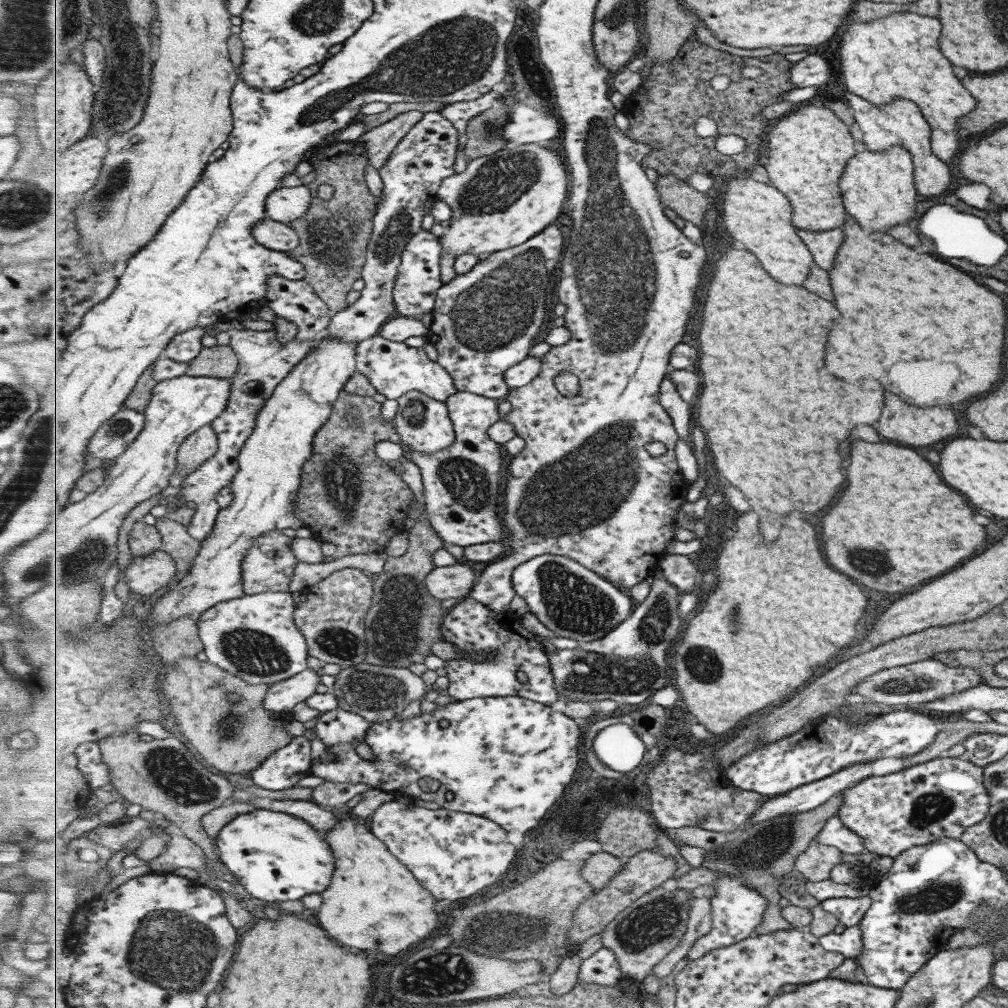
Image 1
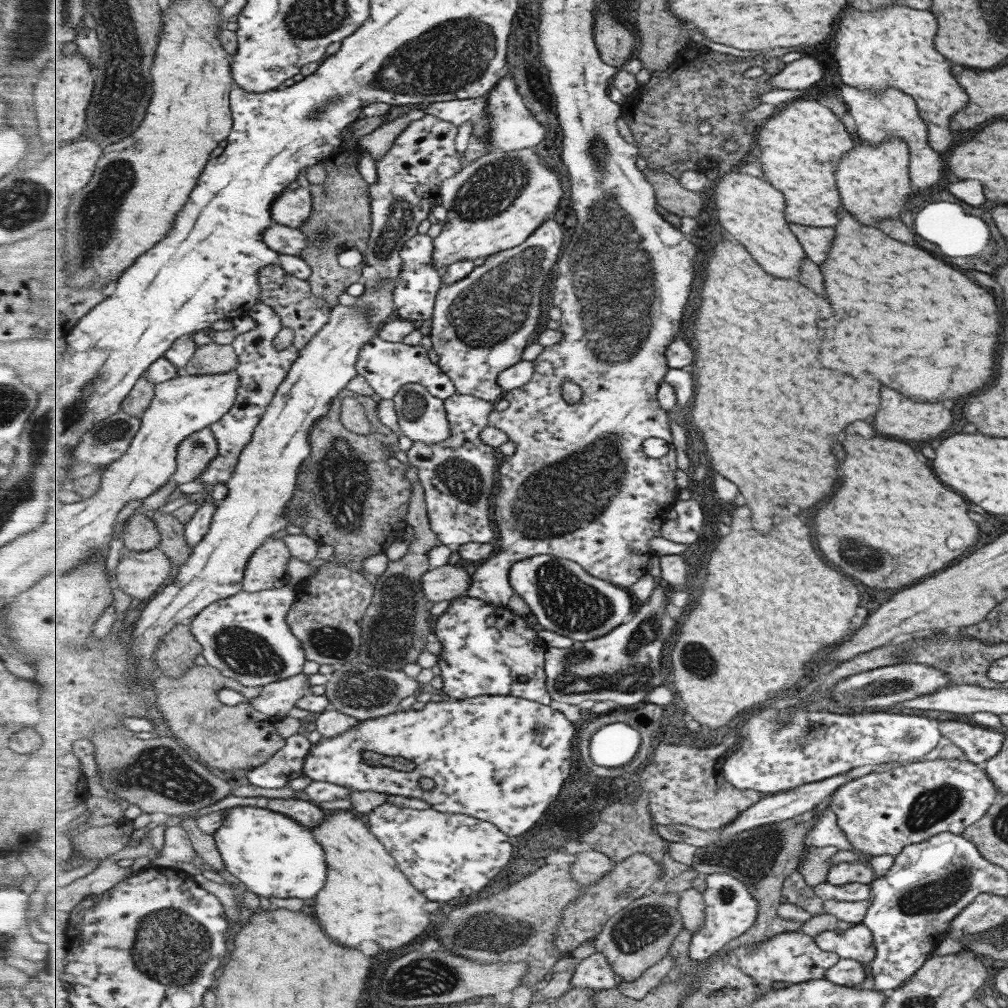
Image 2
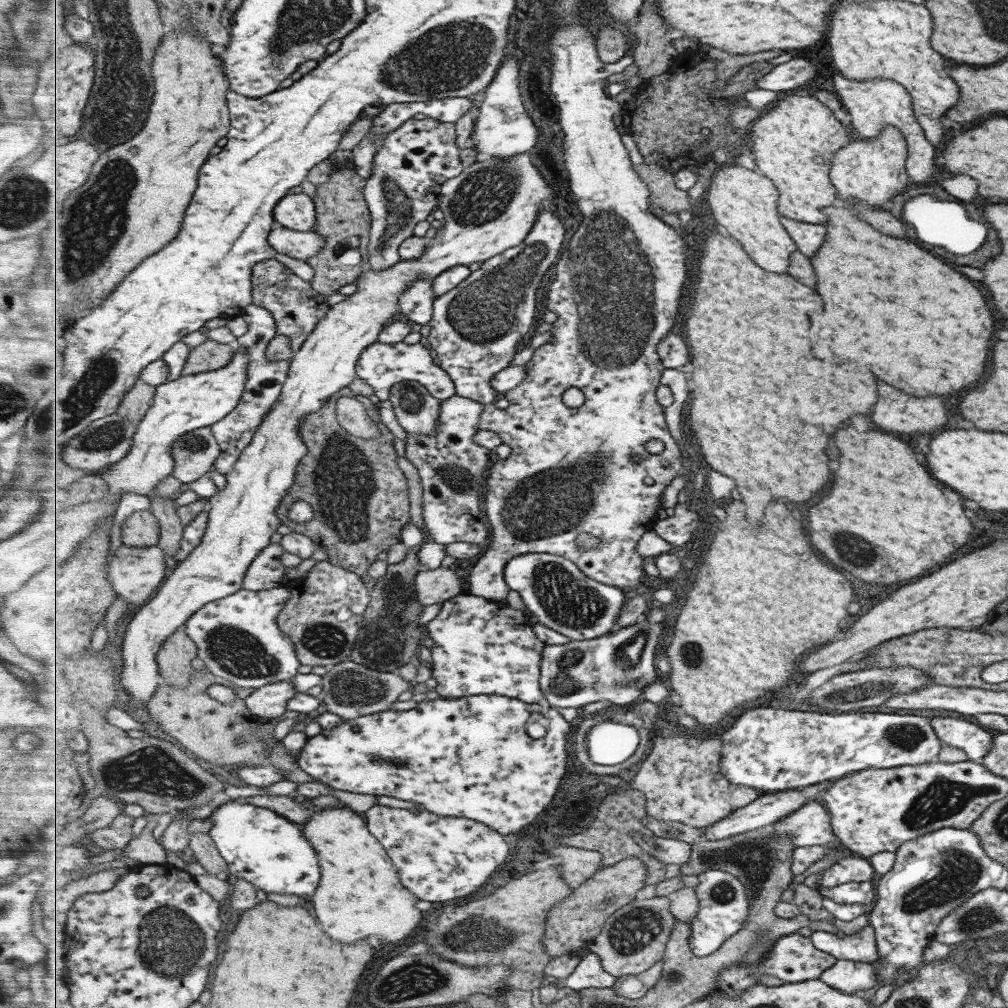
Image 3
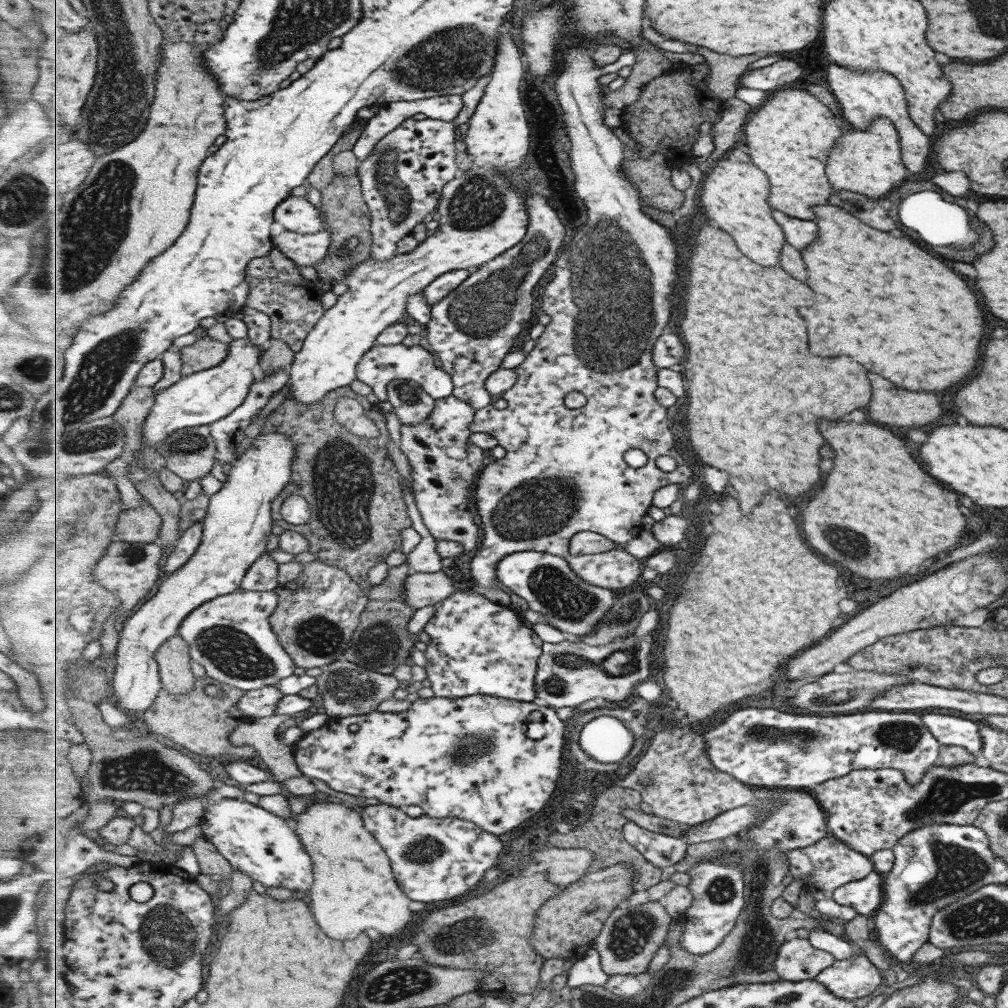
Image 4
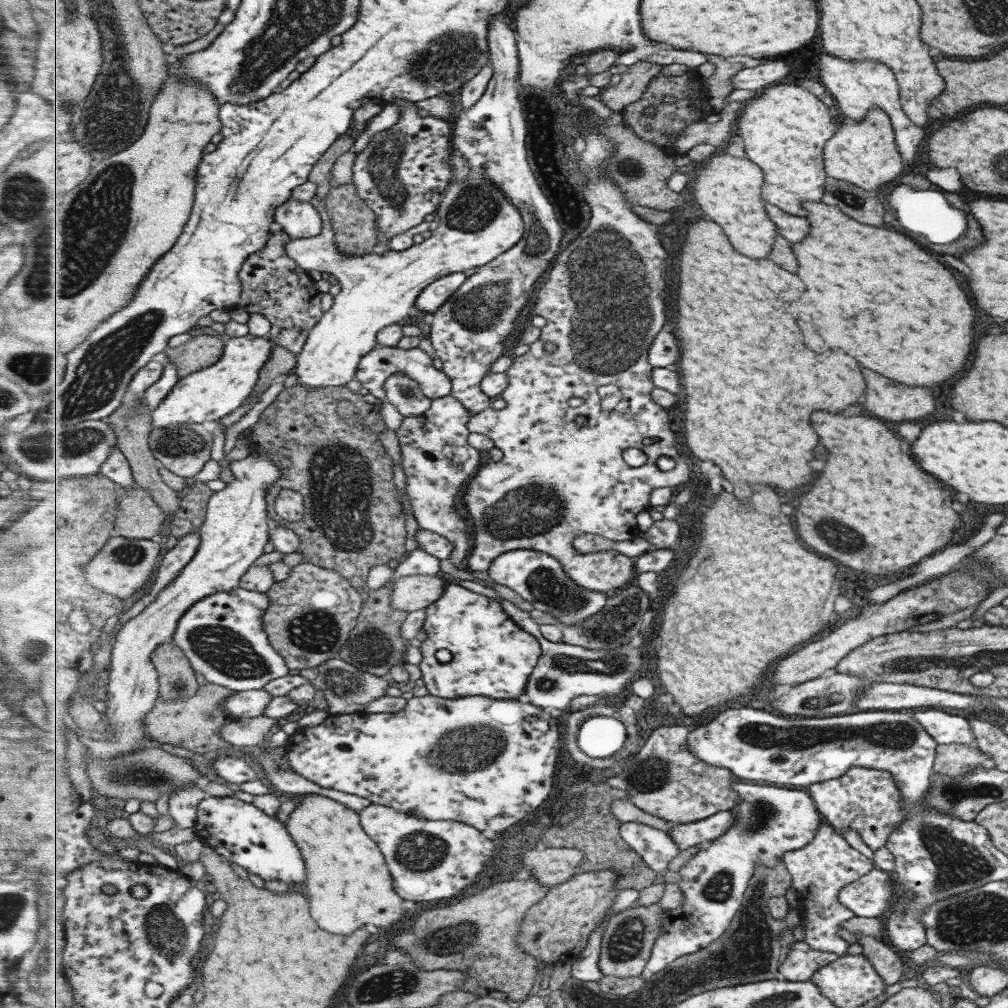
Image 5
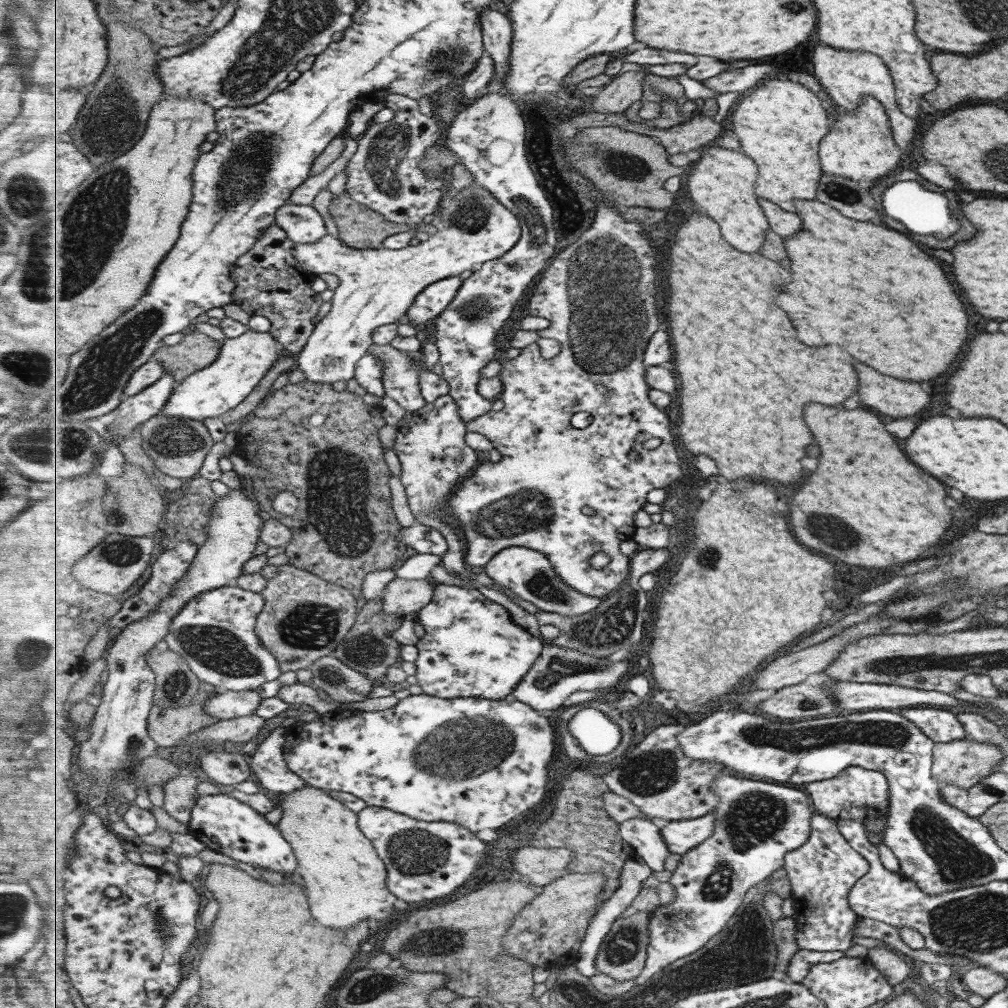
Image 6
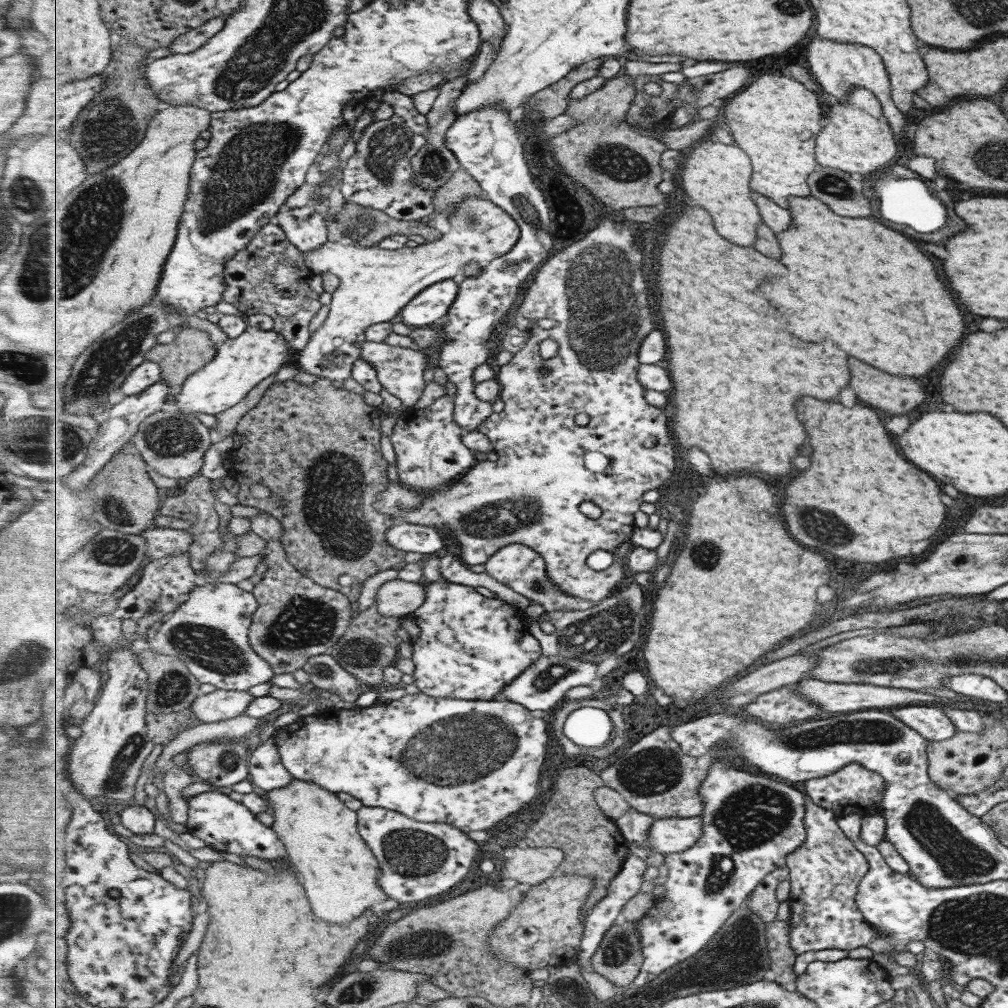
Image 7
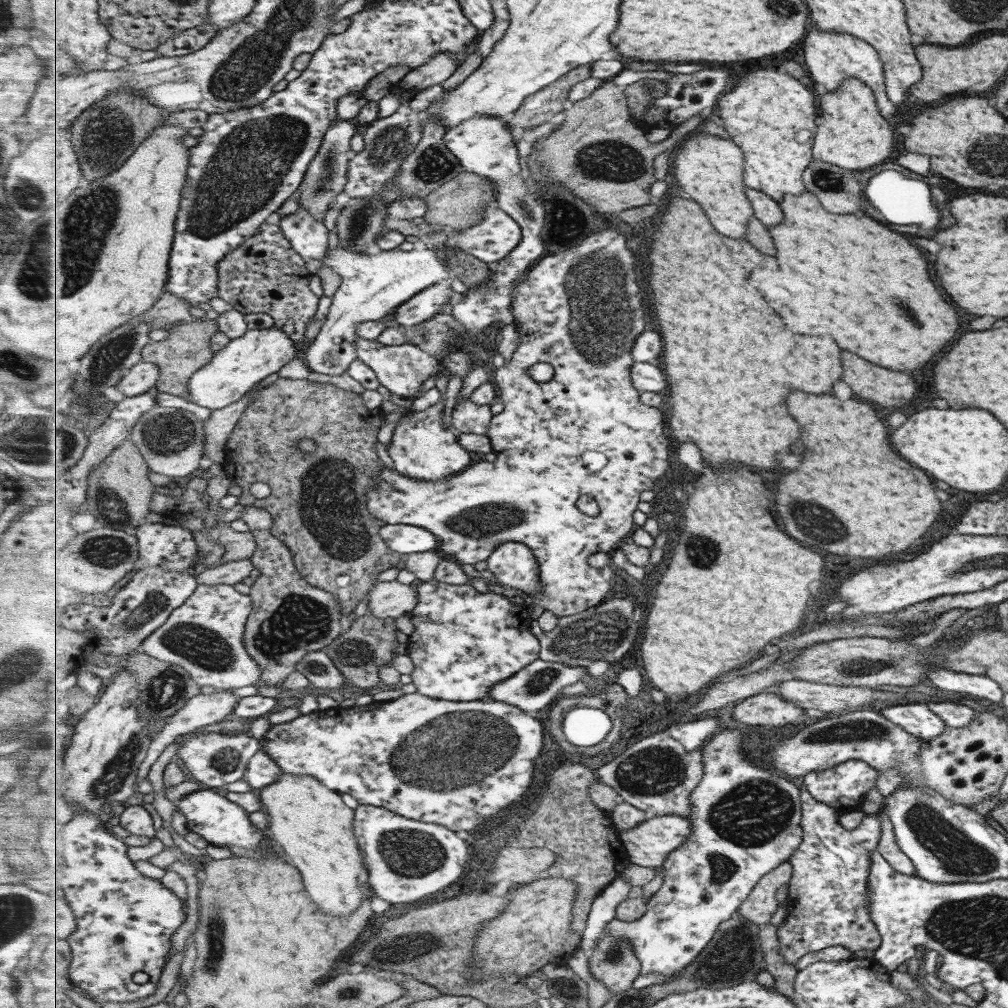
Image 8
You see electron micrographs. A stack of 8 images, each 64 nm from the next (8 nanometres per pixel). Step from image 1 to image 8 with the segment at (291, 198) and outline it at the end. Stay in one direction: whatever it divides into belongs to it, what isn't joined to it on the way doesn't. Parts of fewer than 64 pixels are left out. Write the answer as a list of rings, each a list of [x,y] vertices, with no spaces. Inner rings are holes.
[[[303,207],[285,215],[279,225],[293,248],[303,255],[309,272],[316,277],[319,269],[323,268],[325,253],[329,248],[329,228]]]

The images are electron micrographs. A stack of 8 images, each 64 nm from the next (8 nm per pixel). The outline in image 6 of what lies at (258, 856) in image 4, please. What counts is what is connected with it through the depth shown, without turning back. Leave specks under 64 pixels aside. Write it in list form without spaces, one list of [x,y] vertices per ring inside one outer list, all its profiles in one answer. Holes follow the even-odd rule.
[[[225,794],[202,796],[193,808],[193,819],[187,827],[206,846],[222,852],[240,865],[279,872],[284,878],[299,870],[299,859],[293,845],[285,839],[278,826],[237,797]]]

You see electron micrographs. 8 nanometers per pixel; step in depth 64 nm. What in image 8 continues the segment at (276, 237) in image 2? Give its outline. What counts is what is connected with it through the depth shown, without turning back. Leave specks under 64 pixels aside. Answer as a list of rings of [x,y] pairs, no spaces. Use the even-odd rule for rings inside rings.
[[[491,204],[485,207],[483,221],[471,225],[469,229],[449,233],[449,241],[444,249],[427,248],[420,244],[411,251],[395,249],[369,254],[338,245],[327,251],[323,267],[328,266],[334,270],[342,278],[342,283],[331,298],[332,303],[322,330],[305,351],[305,364],[312,372],[317,371],[319,374],[341,376],[347,373],[352,363],[357,360],[357,342],[360,340],[357,330],[360,324],[367,320],[383,320],[387,316],[393,316],[397,308],[401,304],[409,303],[413,296],[420,295],[437,283],[448,283],[454,276],[446,265],[445,251],[455,254],[461,250],[487,265],[497,264],[516,250],[523,235],[521,225],[515,218],[496,204]]]

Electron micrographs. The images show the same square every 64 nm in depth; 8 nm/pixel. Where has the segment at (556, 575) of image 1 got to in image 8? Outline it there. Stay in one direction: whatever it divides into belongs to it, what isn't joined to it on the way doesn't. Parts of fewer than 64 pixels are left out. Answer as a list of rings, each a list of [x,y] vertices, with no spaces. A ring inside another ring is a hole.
[[[509,542],[497,546],[486,560],[488,570],[501,584],[537,596],[543,592],[541,568],[529,545]]]

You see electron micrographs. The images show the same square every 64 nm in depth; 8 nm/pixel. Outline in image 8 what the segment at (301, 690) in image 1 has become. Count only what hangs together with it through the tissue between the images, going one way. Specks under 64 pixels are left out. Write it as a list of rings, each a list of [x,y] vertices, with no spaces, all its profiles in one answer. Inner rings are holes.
[[[216,690],[216,692],[211,694],[198,694],[194,696],[177,714],[170,717],[169,722],[167,722],[167,726],[161,728],[161,731],[156,734],[155,740],[152,742],[152,746],[149,750],[149,755],[147,759],[139,766],[139,780],[137,783],[145,782],[147,780],[147,775],[151,773],[153,764],[159,760],[159,758],[163,755],[166,748],[171,744],[174,744],[178,738],[182,735],[187,735],[190,732],[194,732],[203,726],[207,726],[209,724],[215,724],[221,722],[221,720],[225,720],[227,716],[231,716],[233,712],[235,712],[235,708],[239,706],[239,702],[241,702],[241,695],[235,695],[233,691],[221,691]]]

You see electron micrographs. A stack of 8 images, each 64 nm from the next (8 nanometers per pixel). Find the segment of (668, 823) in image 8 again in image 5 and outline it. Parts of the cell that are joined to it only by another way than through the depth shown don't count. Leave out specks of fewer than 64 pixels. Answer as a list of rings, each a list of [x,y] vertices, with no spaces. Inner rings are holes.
[[[719,812],[706,820],[691,824],[676,824],[670,828],[669,835],[675,839],[681,850],[695,845],[708,844],[723,836],[738,820],[734,812]]]

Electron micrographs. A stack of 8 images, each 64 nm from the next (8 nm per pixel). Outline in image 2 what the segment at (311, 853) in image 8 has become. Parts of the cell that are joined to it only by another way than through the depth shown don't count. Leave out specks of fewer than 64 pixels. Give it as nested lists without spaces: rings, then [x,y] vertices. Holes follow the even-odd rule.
[[[349,811],[328,812],[326,820],[321,826],[312,828],[316,839],[325,849],[328,860],[328,879],[325,890],[315,900],[316,918],[321,920],[321,926],[329,936],[335,940],[359,948],[363,942],[379,942],[385,950],[399,950],[409,944],[413,944],[417,938],[421,938],[433,924],[431,912],[427,912],[423,906],[429,902],[428,897],[421,893],[397,863],[392,853],[385,845],[369,831],[369,826],[363,824],[357,816]]]

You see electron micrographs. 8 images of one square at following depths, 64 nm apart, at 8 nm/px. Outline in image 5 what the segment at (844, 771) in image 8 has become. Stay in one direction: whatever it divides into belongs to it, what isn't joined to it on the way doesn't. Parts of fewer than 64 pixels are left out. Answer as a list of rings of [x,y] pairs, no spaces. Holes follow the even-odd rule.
[[[853,767],[845,775],[813,784],[808,790],[827,825],[831,825],[839,834],[845,828],[855,830],[859,840],[874,852],[877,848],[884,847],[892,829],[906,820],[906,812],[902,810],[904,800],[897,787],[889,772]]]

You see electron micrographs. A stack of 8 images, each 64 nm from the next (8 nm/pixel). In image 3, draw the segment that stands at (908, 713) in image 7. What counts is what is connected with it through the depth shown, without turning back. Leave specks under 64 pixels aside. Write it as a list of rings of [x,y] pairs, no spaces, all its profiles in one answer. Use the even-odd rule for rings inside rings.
[[[933,716],[929,723],[941,744],[963,751],[968,761],[983,759],[993,746],[993,731],[978,724],[945,716]]]

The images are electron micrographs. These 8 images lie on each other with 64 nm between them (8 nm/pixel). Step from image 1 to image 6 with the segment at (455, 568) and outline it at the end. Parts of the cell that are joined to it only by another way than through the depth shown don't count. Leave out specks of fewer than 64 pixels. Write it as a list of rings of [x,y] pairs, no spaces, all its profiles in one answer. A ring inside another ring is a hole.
[[[397,577],[385,588],[383,596],[384,609],[389,614],[402,616],[418,613],[433,600],[437,582],[431,577],[419,580],[407,580]]]

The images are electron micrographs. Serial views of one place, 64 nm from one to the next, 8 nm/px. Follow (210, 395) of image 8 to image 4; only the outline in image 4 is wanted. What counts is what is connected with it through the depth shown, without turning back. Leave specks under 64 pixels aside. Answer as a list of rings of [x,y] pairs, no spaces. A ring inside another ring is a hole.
[[[247,338],[233,340],[229,348],[229,356],[224,363],[215,368],[209,368],[209,370],[183,376],[179,382],[163,389],[156,396],[155,405],[147,416],[145,430],[143,430],[145,449],[141,449],[139,459],[130,461],[129,478],[136,487],[145,483],[145,480],[153,478],[163,468],[167,468],[167,461],[161,457],[161,453],[157,452],[157,444],[163,444],[173,432],[201,425],[212,425],[218,420],[232,415],[245,403],[253,383],[260,376],[259,366],[263,352],[256,346],[256,343]]]

